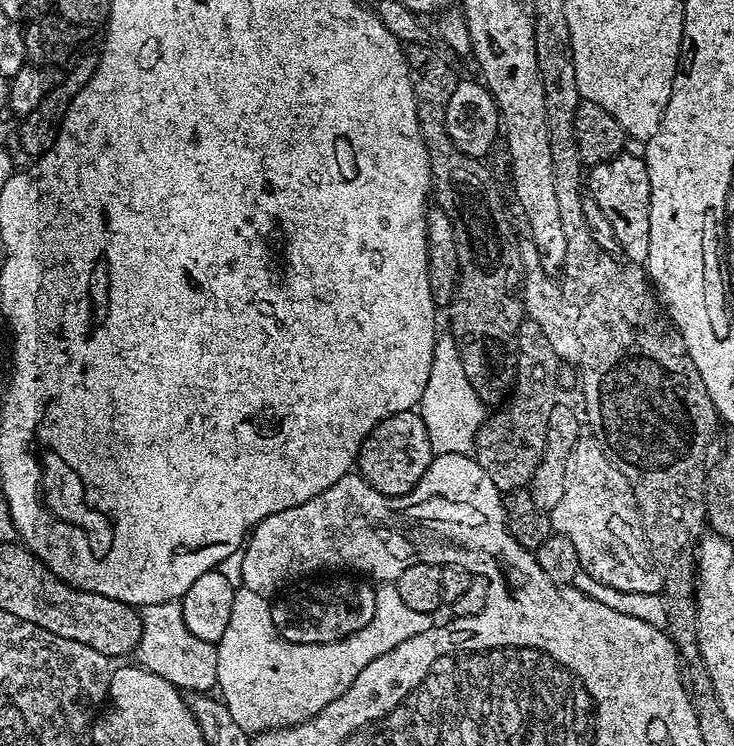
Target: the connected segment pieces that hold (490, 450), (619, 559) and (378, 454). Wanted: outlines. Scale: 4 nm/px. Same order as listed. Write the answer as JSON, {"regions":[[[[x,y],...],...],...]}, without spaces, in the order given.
{"regions":[[[[525,319],[520,329],[516,332],[516,380],[512,383],[512,390],[503,405],[495,409],[496,412],[485,419],[484,425],[476,435],[474,459],[486,474],[490,474],[490,482],[498,486],[501,494],[513,492],[515,488],[527,488],[528,483],[534,478],[534,470],[538,470],[538,462],[542,458],[542,450],[546,446],[546,421],[550,418],[550,410],[558,402],[556,396],[556,364],[558,357],[554,346],[542,334],[539,326]]],[[[581,438],[570,450],[570,458],[566,461],[566,487],[558,506],[550,513],[552,531],[555,535],[568,538],[578,554],[578,562],[582,571],[590,574],[598,582],[606,586],[614,586],[614,590],[654,594],[664,586],[664,574],[657,568],[652,559],[652,551],[644,537],[644,527],[640,521],[640,511],[634,498],[634,490],[630,490],[630,482],[622,478],[622,474],[612,464],[608,453],[592,438]]],[[[419,411],[390,414],[365,438],[358,457],[358,474],[374,490],[387,496],[407,496],[426,474],[434,453]]]]}

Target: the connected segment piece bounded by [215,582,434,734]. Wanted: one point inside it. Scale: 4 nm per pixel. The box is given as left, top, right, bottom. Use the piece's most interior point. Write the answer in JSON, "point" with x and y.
{"point":[266,682]}

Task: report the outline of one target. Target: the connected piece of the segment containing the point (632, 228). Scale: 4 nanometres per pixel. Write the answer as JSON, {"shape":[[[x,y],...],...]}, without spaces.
{"shape":[[[628,155],[591,165],[586,172],[586,192],[606,214],[623,259],[644,266],[650,254],[650,174],[639,155]]]}

